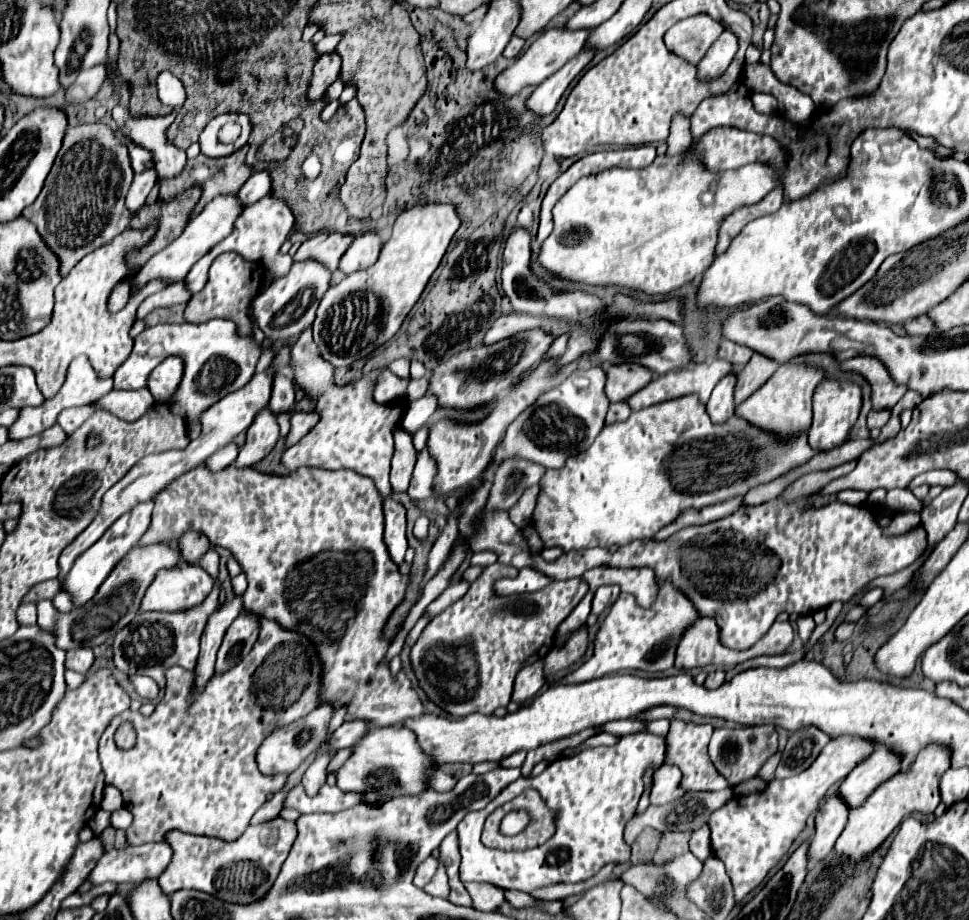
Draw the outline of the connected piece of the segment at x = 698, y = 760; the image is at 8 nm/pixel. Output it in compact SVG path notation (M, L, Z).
M678 719L670 721L670 729L666 737L666 743L669 745L666 746L665 762L680 767L681 786L688 791L720 791L730 787L726 779L717 772L708 755L708 744L713 731L714 727L711 724L687 723Z

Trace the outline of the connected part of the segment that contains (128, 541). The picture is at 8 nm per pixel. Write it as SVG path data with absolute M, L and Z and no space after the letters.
M152 499L146 501L146 503L136 505L134 509L130 509L128 513L124 513L88 551L84 551L84 553L76 559L76 563L74 563L72 571L70 571L70 575L68 575L66 581L64 581L64 589L74 597L76 607L78 607L78 605L84 605L84 601L90 601L90 599L94 597L96 589L102 585L102 581L108 577L108 573L114 569L114 565L116 565L116 563L138 543L138 539L146 533L148 525L150 525L150 521L152 521L152 511L154 511L154 501L152 501Z

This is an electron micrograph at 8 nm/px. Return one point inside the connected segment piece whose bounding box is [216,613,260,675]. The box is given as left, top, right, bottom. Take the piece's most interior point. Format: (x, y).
(241, 635)

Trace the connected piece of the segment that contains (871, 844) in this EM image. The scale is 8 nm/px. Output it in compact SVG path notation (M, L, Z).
M930 745L928 749L920 751L920 757L914 761L912 769L906 773L896 773L888 781L884 781L876 791L858 807L850 809L848 823L842 831L842 837L836 841L834 853L840 853L852 861L852 865L864 861L870 853L874 853L886 837L914 811L918 813L934 813L940 803L940 777L948 769L948 749L936 749Z

